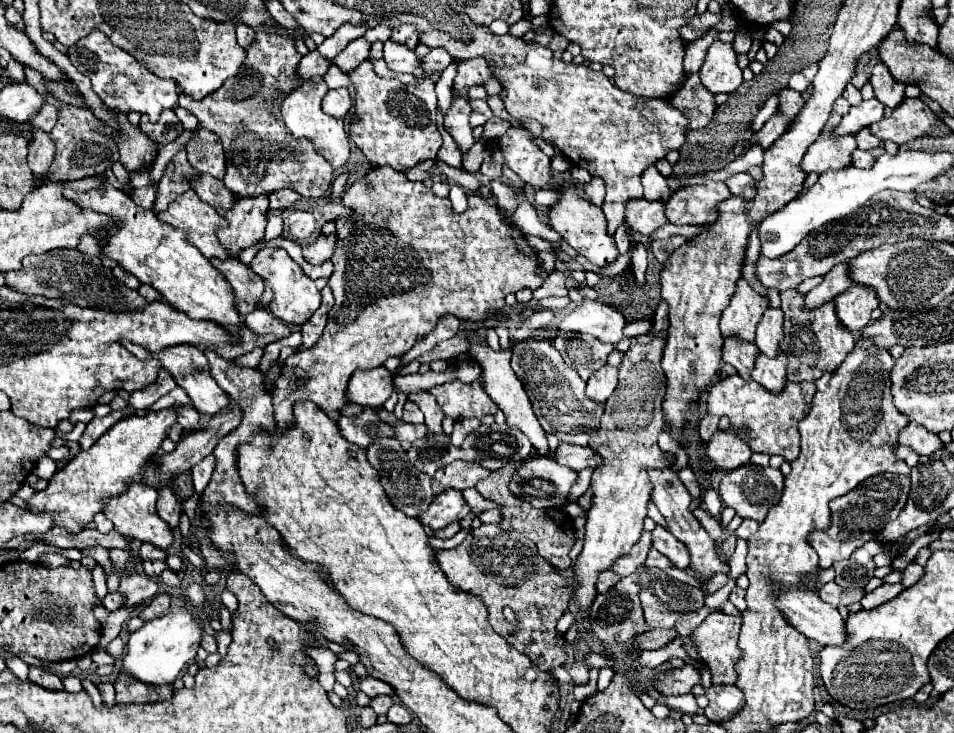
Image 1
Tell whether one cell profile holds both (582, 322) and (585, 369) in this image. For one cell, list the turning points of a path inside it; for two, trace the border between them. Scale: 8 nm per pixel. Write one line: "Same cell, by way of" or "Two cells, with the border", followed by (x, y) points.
Two cells, with the border (553, 340), (556, 340), (558, 337), (561, 337), (563, 335), (588, 334), (589, 336), (599, 339), (602, 343), (611, 343), (614, 346)

